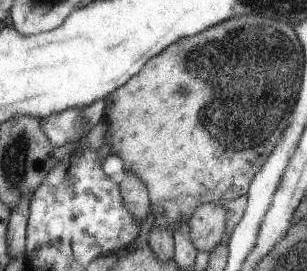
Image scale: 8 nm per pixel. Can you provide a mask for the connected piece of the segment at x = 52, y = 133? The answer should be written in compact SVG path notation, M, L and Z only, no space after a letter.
M84 108L66 110L62 114L52 114L40 121L42 131L53 146L64 146L68 142L80 144L80 140L87 134L82 122L82 110Z

